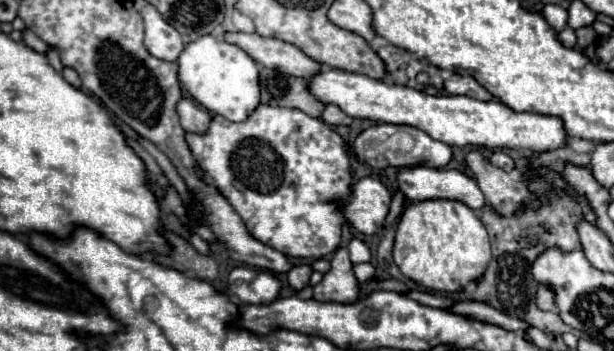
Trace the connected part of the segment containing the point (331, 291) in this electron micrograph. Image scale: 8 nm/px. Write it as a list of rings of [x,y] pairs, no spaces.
[[[340,247],[334,251],[328,273],[322,277],[322,281],[318,285],[314,285],[314,299],[352,303],[358,297],[360,297],[360,283],[354,275],[348,249]]]

